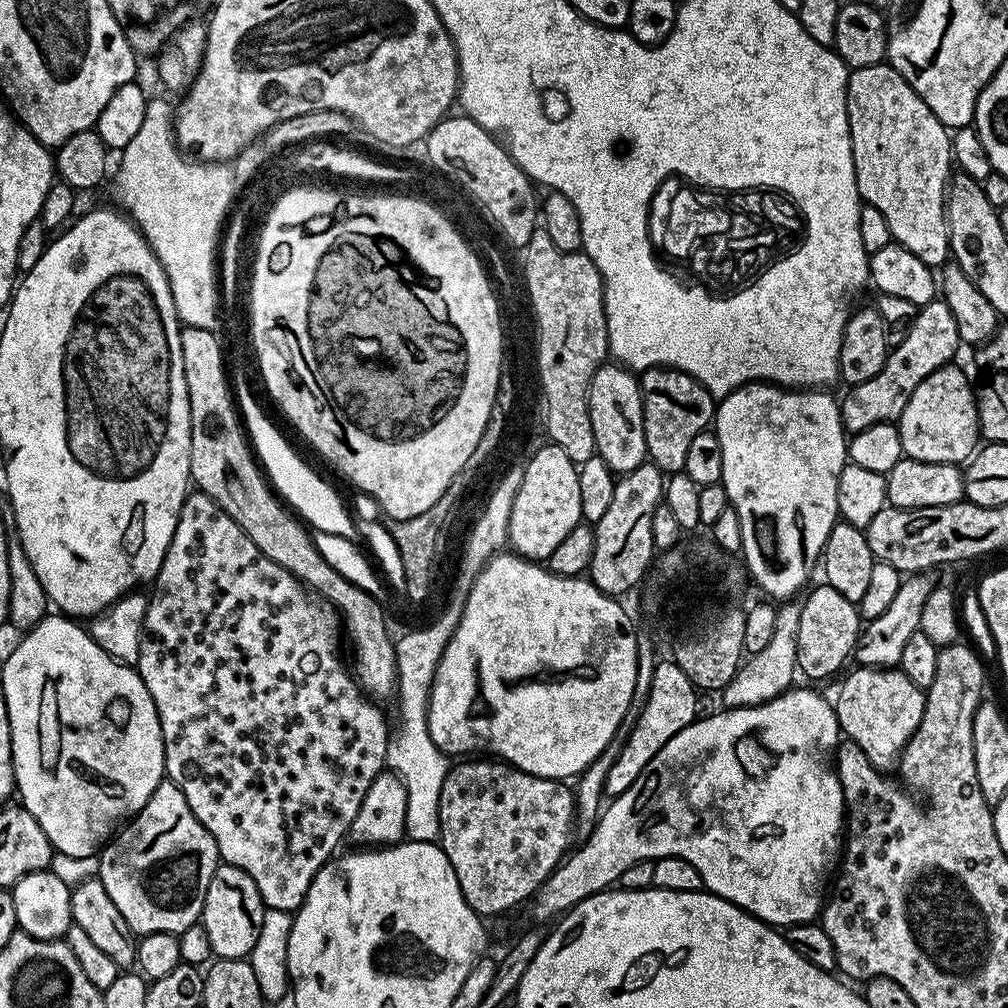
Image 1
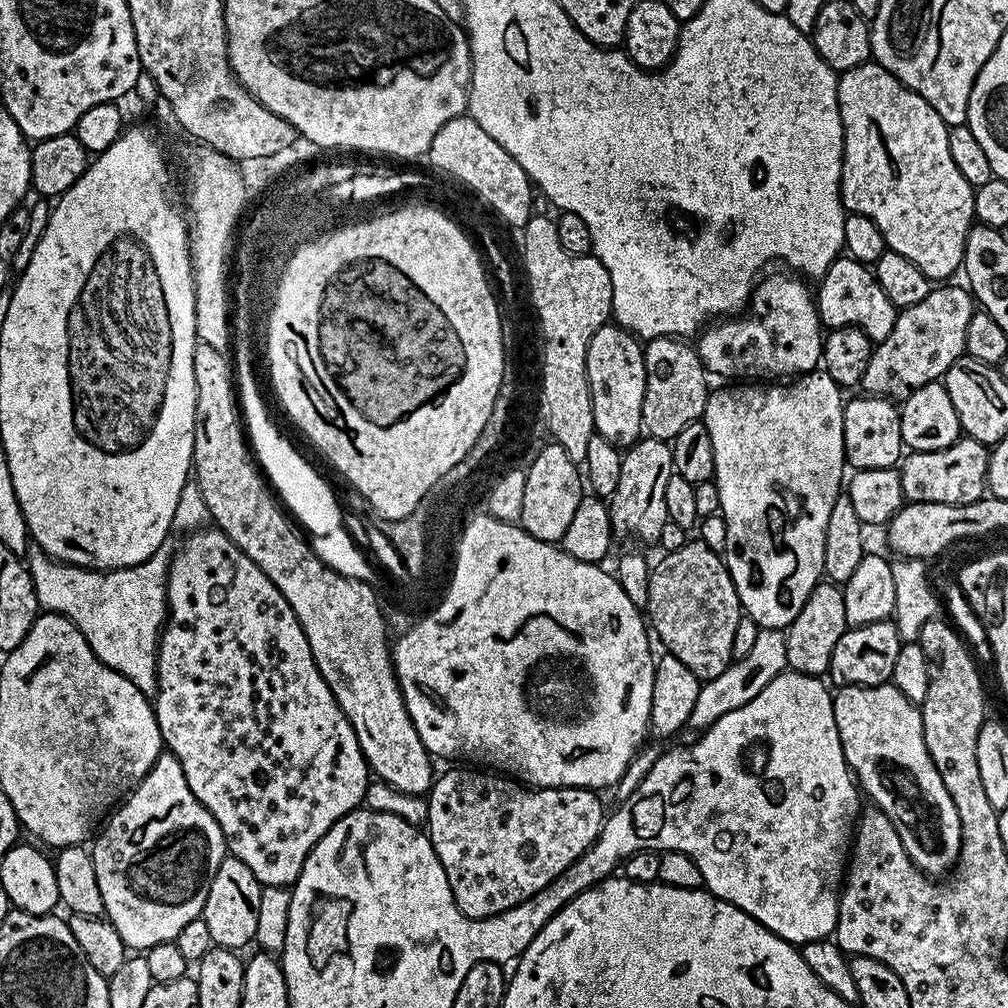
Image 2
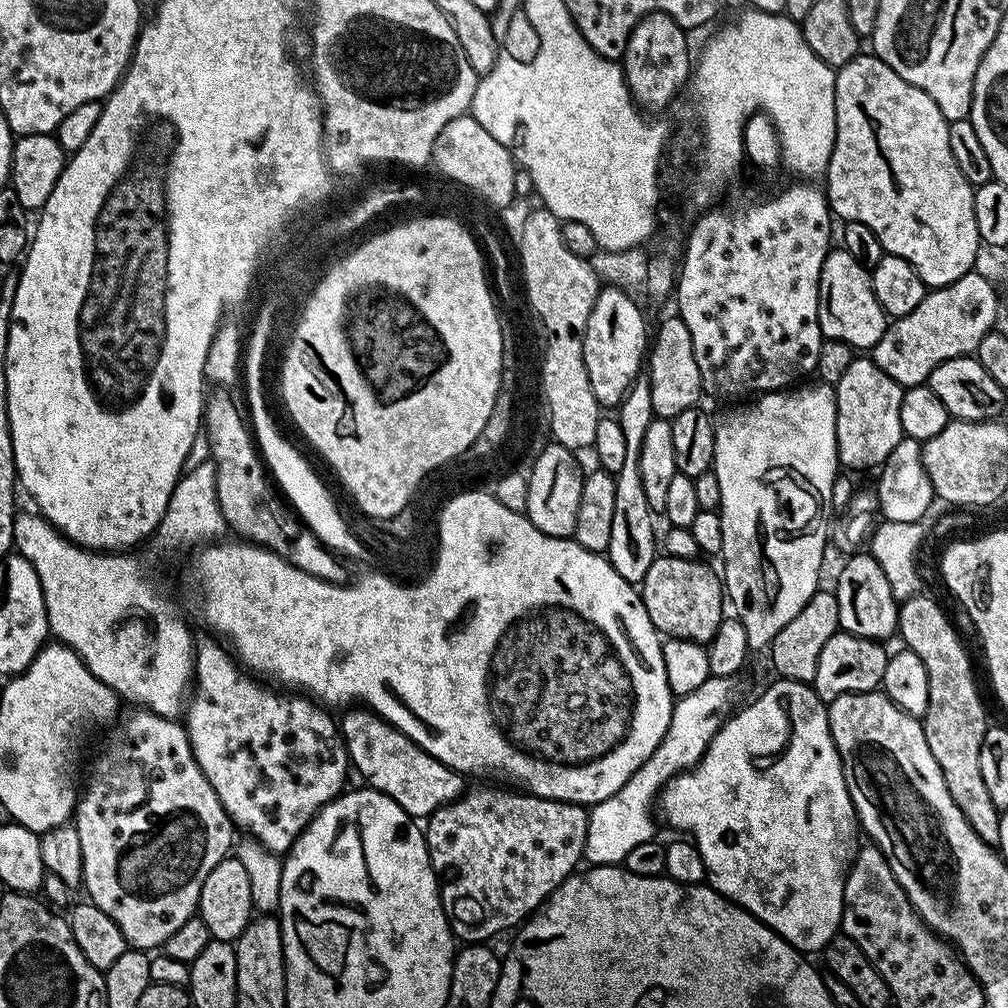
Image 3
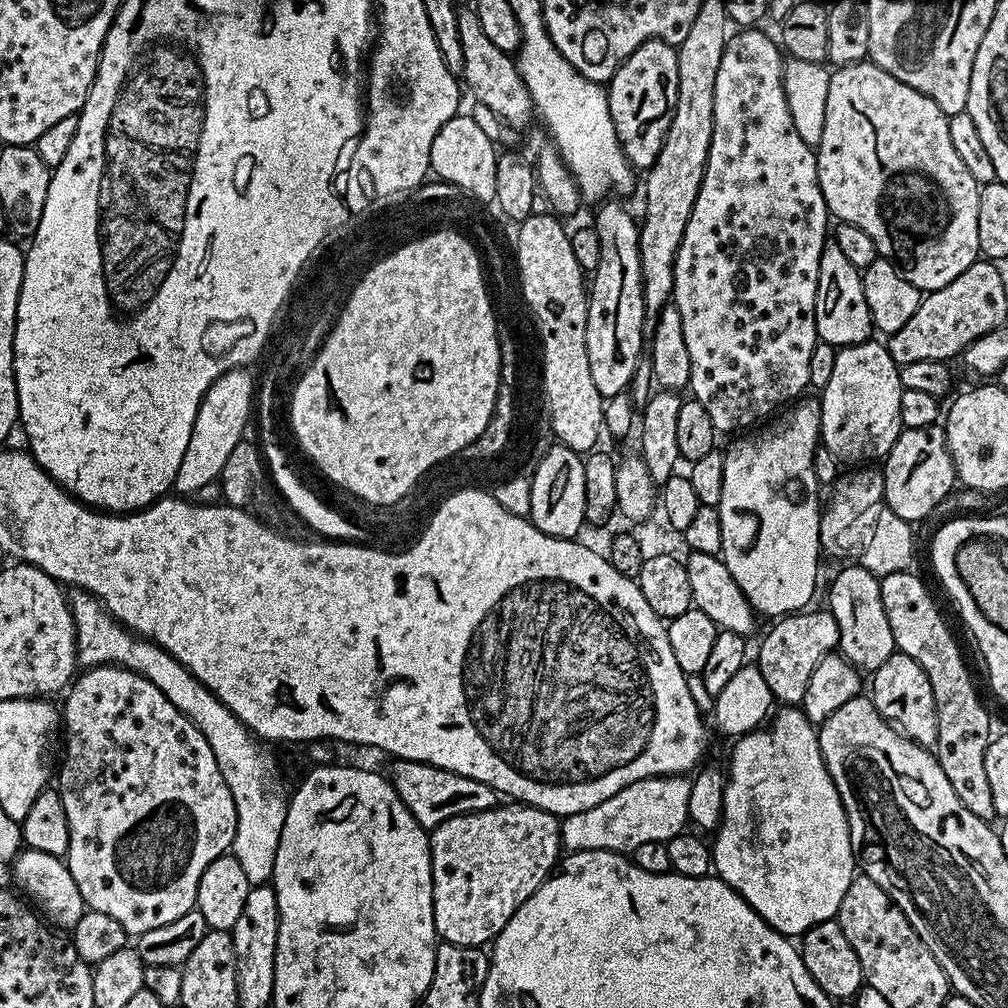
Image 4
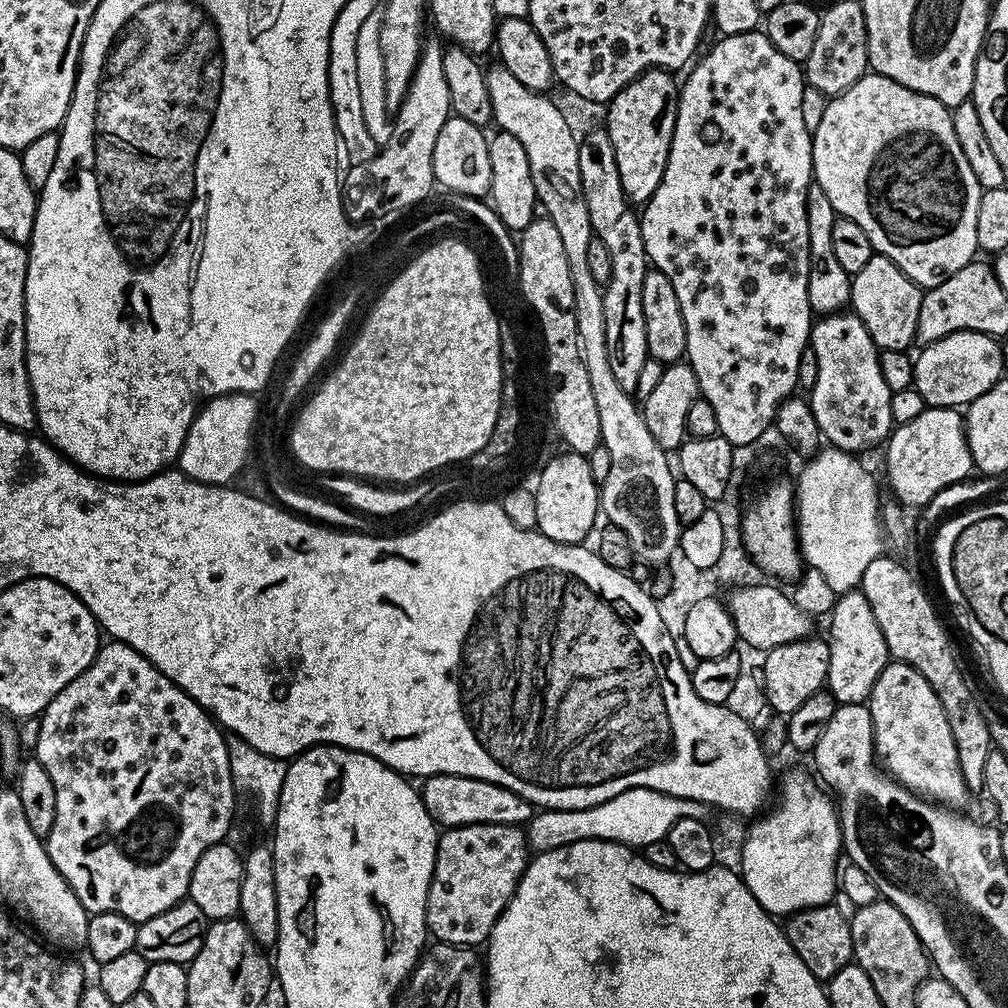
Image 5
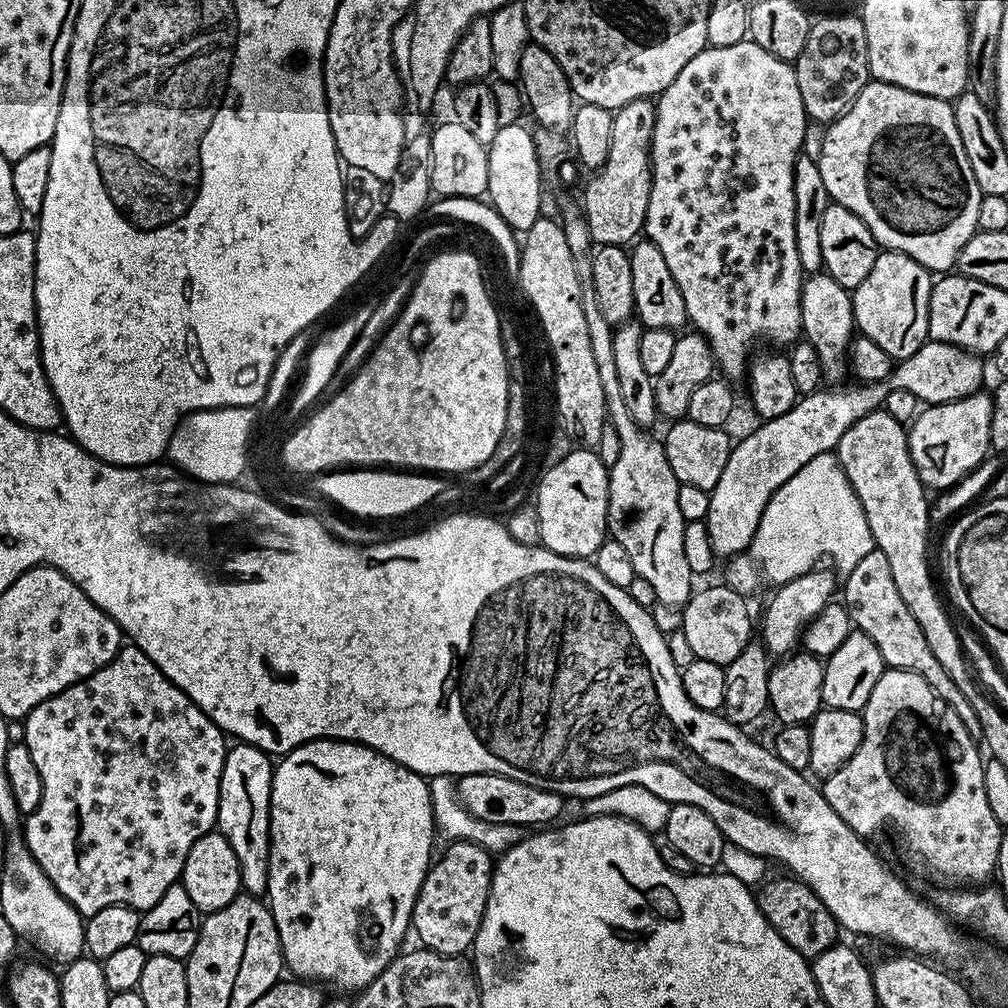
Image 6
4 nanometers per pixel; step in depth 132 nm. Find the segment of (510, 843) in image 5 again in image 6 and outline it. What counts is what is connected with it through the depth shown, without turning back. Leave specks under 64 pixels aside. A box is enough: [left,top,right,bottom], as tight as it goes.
[411,840,493,956]

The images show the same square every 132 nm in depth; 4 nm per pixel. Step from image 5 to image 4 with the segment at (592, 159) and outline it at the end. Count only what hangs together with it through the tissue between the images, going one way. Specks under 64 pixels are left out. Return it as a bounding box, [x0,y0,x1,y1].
[586,200,646,398]

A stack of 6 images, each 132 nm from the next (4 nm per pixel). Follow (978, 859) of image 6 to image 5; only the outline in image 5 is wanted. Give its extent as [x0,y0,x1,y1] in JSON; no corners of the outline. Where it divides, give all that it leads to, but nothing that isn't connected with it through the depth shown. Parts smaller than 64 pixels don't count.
[866,662,970,810]

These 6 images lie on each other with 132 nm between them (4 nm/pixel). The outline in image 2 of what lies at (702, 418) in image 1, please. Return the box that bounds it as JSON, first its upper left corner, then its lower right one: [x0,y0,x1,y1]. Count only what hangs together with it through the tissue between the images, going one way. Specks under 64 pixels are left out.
[642,336,709,440]

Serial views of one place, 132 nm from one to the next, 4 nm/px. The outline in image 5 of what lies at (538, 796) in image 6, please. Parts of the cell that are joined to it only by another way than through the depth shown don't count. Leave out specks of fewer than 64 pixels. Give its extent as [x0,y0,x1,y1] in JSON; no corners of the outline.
[423,773,534,829]

